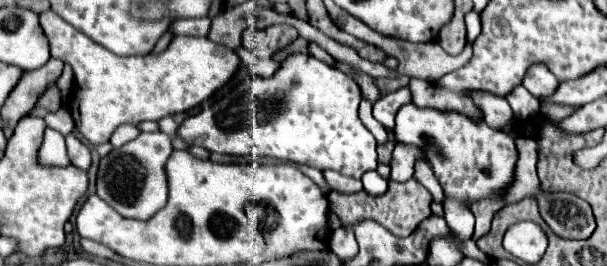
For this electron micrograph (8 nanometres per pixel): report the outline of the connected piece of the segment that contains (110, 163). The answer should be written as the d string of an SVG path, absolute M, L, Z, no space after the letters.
M141 132L125 146L111 150L101 158L97 174L97 196L107 200L121 216L147 220L167 204L165 162L173 152L171 138L165 132Z

